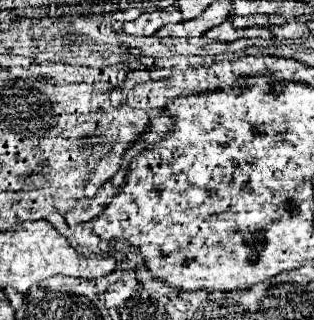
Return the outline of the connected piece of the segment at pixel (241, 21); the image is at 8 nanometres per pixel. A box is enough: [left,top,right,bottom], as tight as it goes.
[233,17,269,27]

